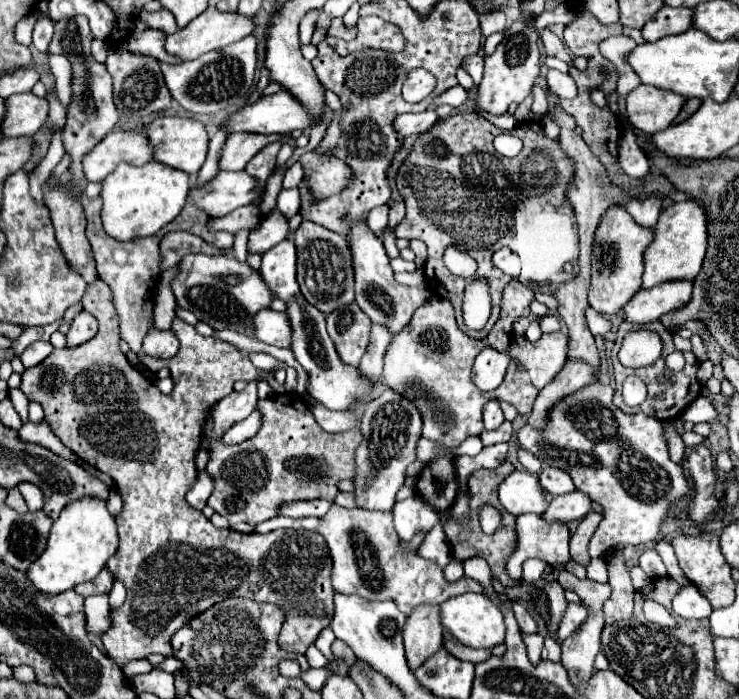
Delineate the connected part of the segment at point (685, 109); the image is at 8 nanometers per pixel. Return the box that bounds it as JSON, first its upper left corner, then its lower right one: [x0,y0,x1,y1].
[674,98,702,124]

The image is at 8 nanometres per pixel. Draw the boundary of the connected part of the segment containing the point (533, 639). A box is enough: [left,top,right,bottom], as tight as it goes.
[524,634,544,662]

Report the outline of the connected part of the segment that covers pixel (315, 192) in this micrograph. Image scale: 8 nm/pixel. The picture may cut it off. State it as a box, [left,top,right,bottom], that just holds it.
[298,152,354,200]

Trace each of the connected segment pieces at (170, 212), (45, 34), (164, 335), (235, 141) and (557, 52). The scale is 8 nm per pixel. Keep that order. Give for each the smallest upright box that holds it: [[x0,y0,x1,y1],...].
[[102,162,190,240],[34,12,54,52],[142,330,178,360],[220,132,280,170],[540,28,574,66]]

